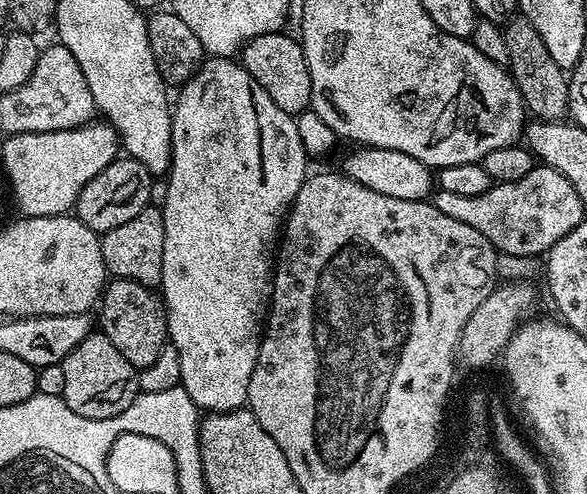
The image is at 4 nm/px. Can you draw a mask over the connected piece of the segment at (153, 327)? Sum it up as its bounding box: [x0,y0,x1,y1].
[99,279,169,368]

